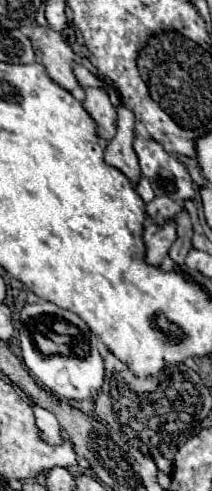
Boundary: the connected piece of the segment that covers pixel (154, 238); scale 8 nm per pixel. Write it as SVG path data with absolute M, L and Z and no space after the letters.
M167 222L163 226L147 224L143 230L143 242L145 242L145 258L147 264L159 266L163 258L167 256L171 244L175 242L175 222Z

